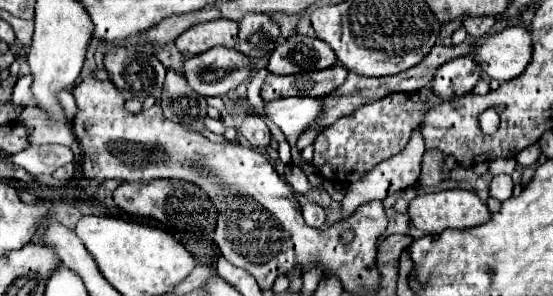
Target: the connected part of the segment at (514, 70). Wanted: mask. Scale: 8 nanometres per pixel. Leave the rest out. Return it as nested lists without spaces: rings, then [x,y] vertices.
[[[504,27],[484,35],[474,49],[482,71],[496,81],[518,77],[532,59],[532,35],[524,27]]]

